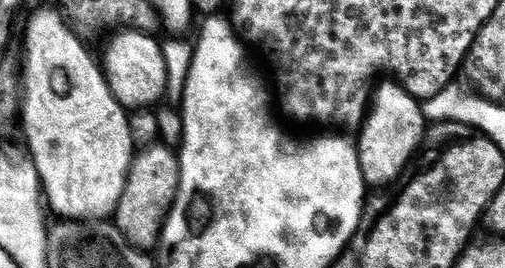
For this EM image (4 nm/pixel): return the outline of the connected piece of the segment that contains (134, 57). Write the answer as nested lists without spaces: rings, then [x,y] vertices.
[[[139,31],[120,32],[122,33],[109,43],[104,61],[102,57],[102,68],[110,91],[120,100],[125,110],[155,106],[160,101],[159,97],[168,89],[168,61],[164,58],[159,43],[155,41],[155,36]]]

